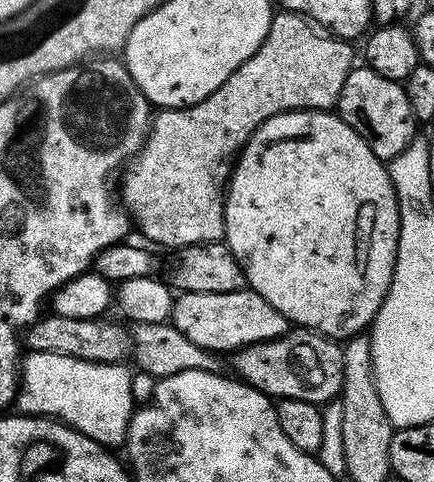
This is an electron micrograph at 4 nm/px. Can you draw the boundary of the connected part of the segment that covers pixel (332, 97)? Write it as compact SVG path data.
M277 11L262 46L249 60L242 62L242 66L238 66L238 70L234 70L234 74L230 74L228 81L218 86L214 94L197 104L189 104L187 108L155 113L143 147L136 152L130 167L123 173L122 204L131 223L140 227L146 239L175 250L223 241L224 198L234 157L255 134L257 126L271 116L301 110L335 109L340 103L342 86L354 67L352 48L349 41L321 30L306 16Z

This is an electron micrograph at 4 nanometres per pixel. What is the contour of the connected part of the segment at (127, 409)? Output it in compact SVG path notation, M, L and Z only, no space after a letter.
M31 352L23 357L20 366L20 380L14 404L21 413L30 416L46 416L61 421L70 428L88 436L98 444L113 446L128 435L128 421L132 418L134 401L132 399L131 371L123 368L123 363L96 363L78 357L56 352Z

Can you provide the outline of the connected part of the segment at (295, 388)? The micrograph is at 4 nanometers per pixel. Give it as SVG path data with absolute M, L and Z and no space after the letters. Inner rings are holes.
M289 330L275 340L247 344L235 353L235 375L273 398L304 400L324 406L340 394L344 350L333 337L315 330ZM296 331L296 332L295 332Z

